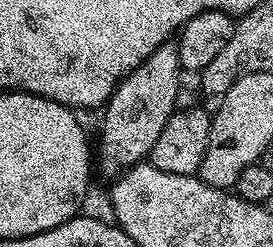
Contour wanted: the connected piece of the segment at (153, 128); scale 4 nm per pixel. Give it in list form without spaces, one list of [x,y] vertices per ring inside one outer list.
[[[176,45],[160,46],[139,68],[132,70],[117,85],[115,92],[103,107],[105,119],[101,122],[101,147],[95,154],[101,157],[101,170],[110,176],[116,176],[148,159],[155,140],[159,140],[163,128],[173,111],[178,109],[177,93],[181,90],[183,71]]]

